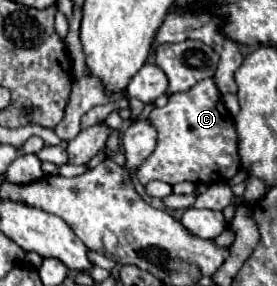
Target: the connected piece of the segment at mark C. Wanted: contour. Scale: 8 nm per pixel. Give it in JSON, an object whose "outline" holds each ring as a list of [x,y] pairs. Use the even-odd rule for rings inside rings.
{"outline":[[[212,79],[200,81],[184,93],[170,95],[164,107],[154,107],[148,123],[156,129],[158,141],[154,153],[142,163],[136,177],[142,185],[158,179],[170,185],[190,181],[194,185],[228,183],[240,171],[238,137],[234,119],[222,103]]]}

